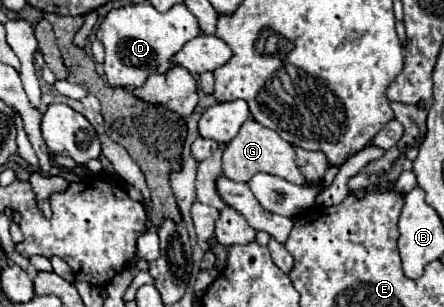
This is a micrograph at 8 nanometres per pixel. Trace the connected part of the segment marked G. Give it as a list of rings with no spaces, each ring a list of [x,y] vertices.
[[[248,118],[242,124],[240,132],[236,134],[236,138],[226,146],[226,150],[222,154],[222,170],[226,172],[226,178],[230,178],[234,182],[248,182],[254,174],[266,172],[266,174],[284,178],[284,180],[288,180],[292,184],[306,186],[306,180],[304,180],[302,172],[296,166],[294,146],[288,144],[286,140],[282,140],[274,130],[258,124],[252,118]]]

